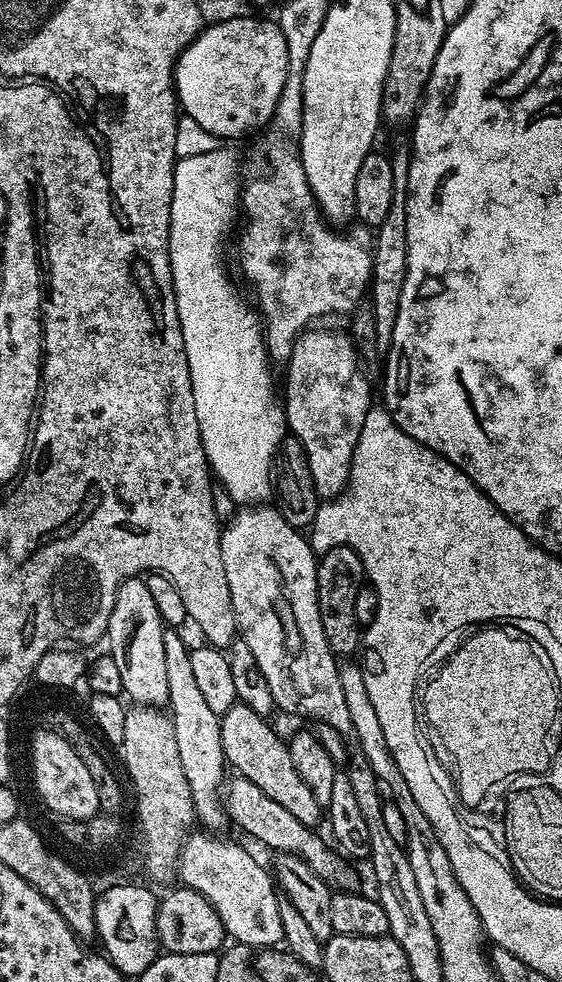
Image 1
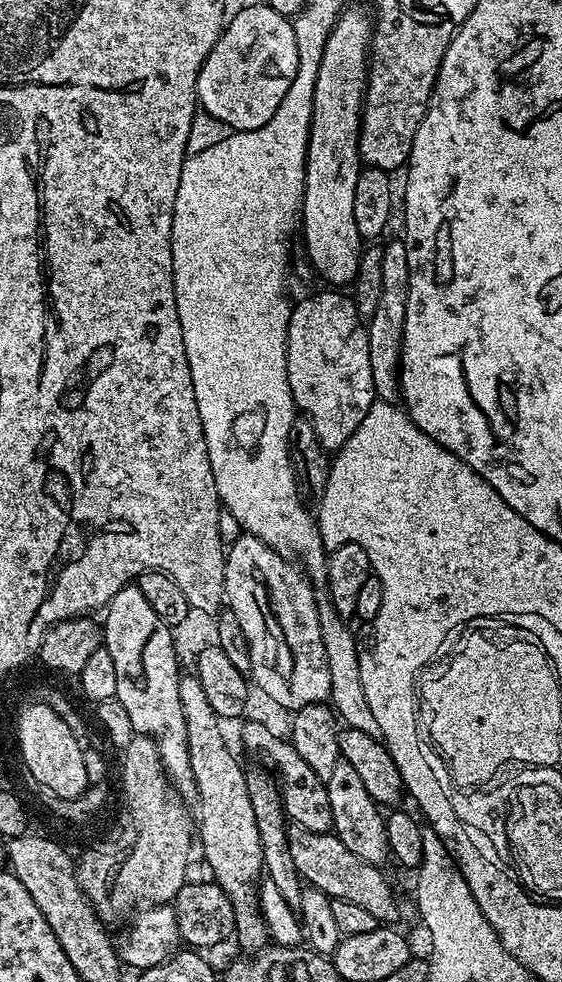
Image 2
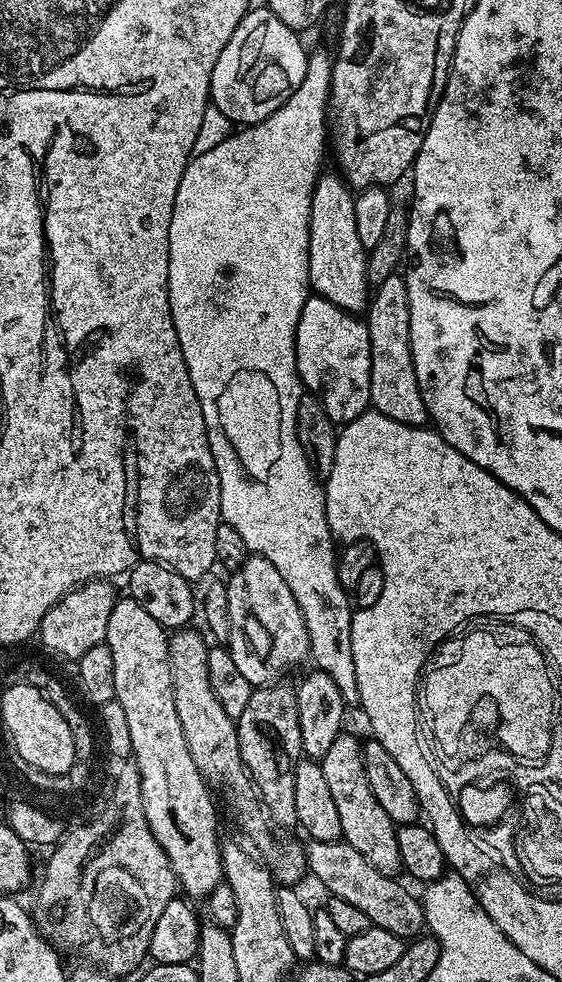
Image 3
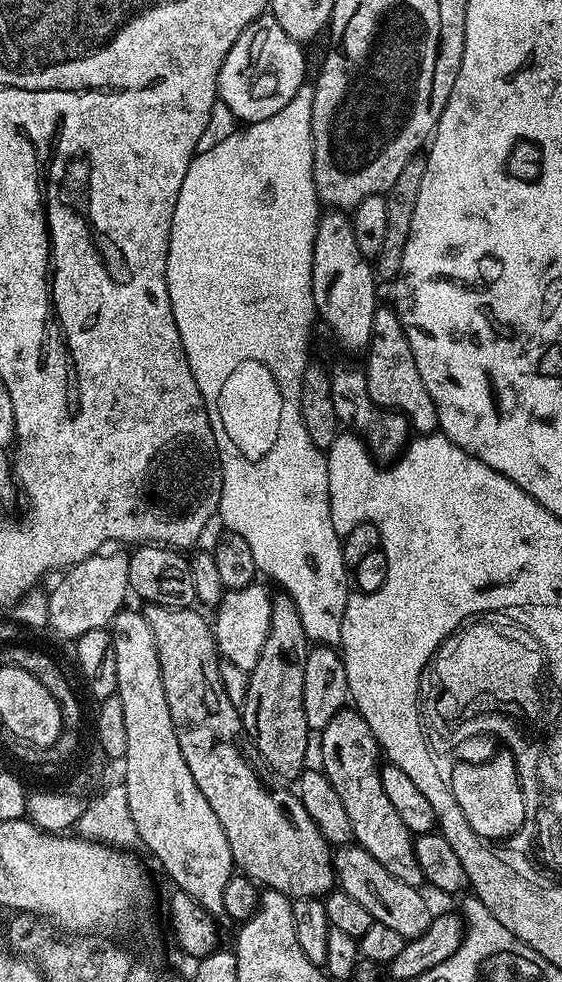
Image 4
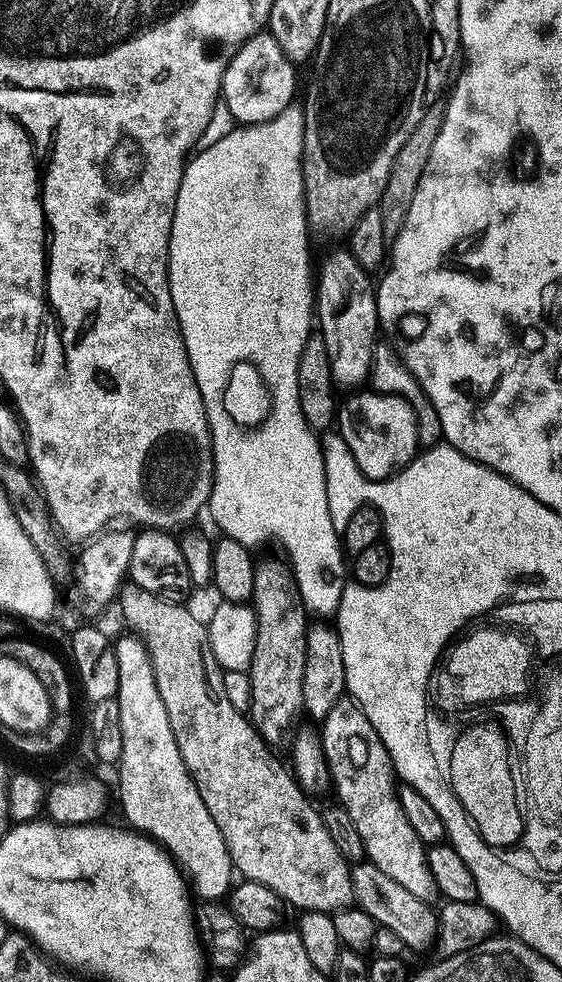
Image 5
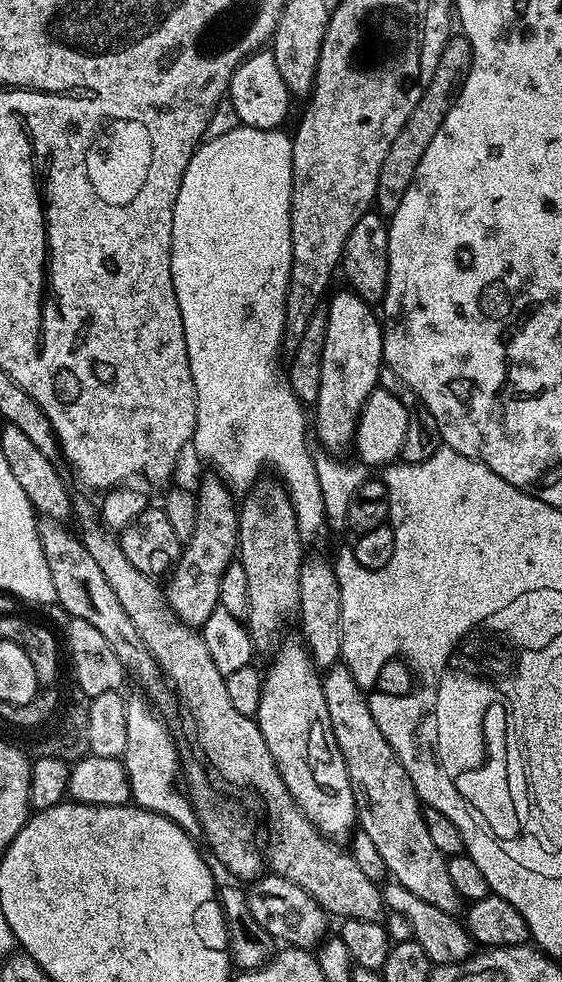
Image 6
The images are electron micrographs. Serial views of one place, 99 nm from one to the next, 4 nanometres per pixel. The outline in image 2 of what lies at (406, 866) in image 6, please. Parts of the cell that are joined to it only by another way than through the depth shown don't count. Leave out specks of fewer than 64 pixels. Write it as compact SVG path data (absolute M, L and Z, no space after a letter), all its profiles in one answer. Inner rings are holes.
M341 758L334 766L334 774L330 774L326 783L330 794L330 810L334 810L332 826L335 835L341 840L343 846L358 858L362 858L363 862L383 865L383 860L387 861L390 856L384 825L386 816L381 805L376 804L374 798L370 798L370 790L366 790L362 778L358 778L354 766L350 766L350 762Z

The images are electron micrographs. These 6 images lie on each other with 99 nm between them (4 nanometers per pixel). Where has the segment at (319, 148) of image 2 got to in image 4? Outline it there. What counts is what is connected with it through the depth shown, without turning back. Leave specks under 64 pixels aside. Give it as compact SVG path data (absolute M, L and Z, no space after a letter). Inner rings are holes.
M340 210L325 211L316 225L312 293L317 317L328 323L342 347L364 350L371 342L371 326L378 307L376 287L378 281L373 265L354 242L351 219Z

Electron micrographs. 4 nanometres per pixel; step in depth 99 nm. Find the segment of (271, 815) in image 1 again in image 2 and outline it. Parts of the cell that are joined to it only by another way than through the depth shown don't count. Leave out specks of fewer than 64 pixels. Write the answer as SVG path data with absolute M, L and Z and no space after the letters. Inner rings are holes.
M289 825L288 841L295 869L313 888L333 899L357 903L374 916L377 923L392 924L398 916L398 902L389 882L377 865L363 862L351 853L335 833L308 831L304 827Z

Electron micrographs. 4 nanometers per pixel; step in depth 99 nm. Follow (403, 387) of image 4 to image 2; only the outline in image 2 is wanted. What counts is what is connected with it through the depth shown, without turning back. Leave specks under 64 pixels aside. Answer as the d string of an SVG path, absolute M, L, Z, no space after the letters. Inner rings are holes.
M396 240L384 248L382 260L382 295L374 314L367 321L370 366L375 397L383 403L393 403L400 394L399 366L403 348L406 308L409 294L408 251L403 241Z

